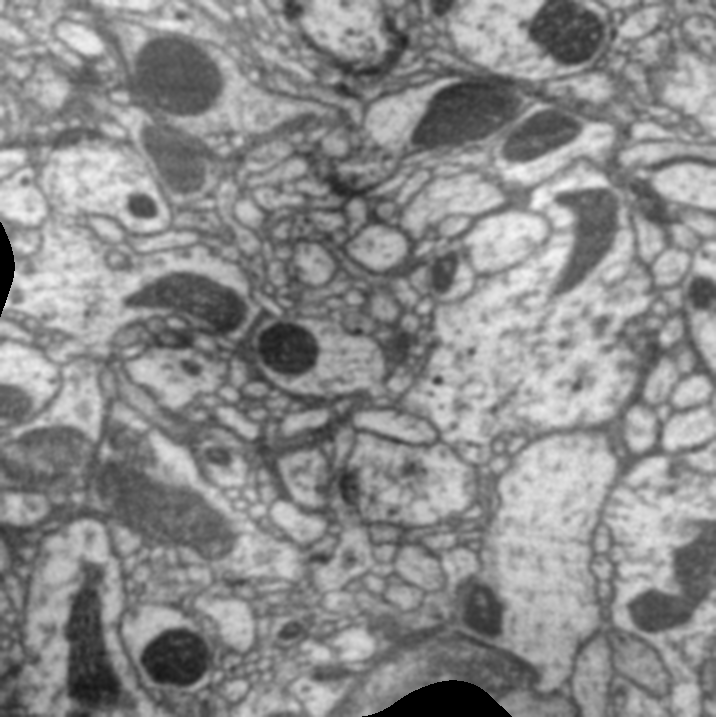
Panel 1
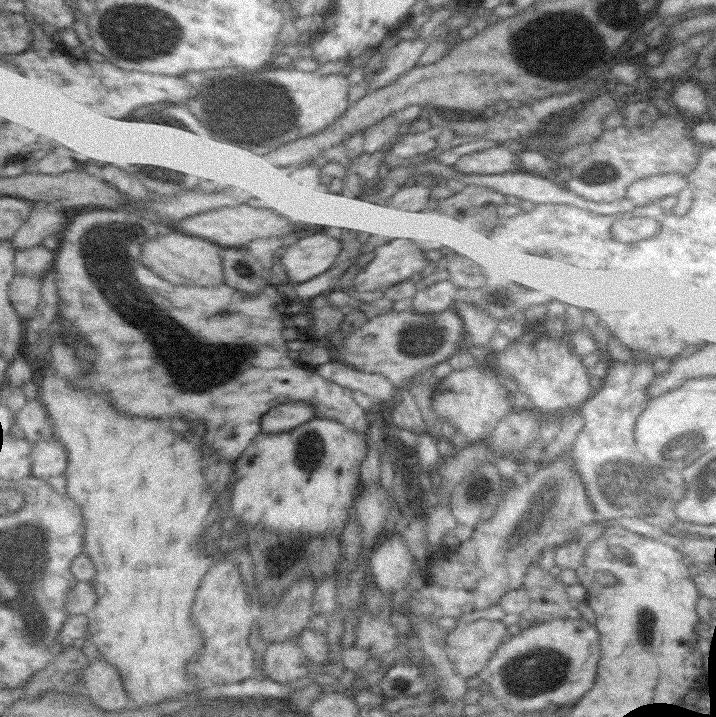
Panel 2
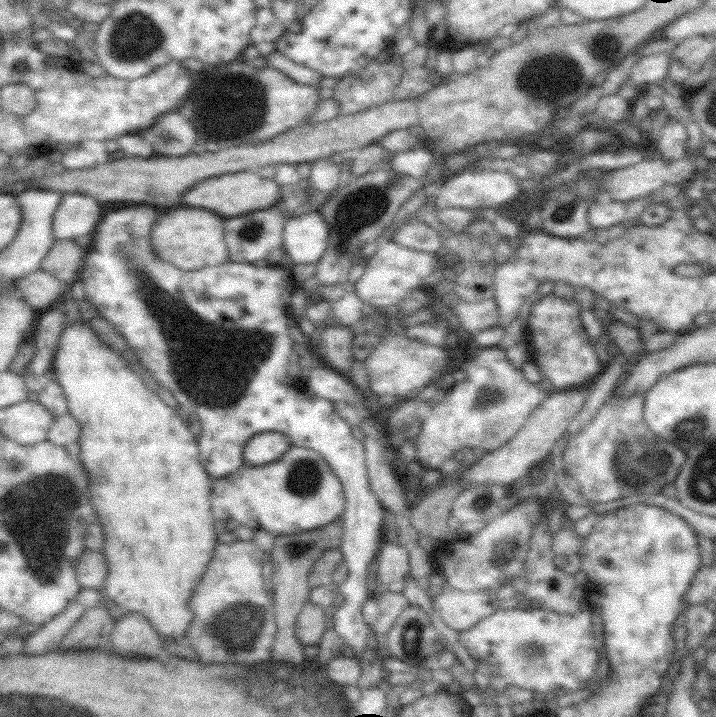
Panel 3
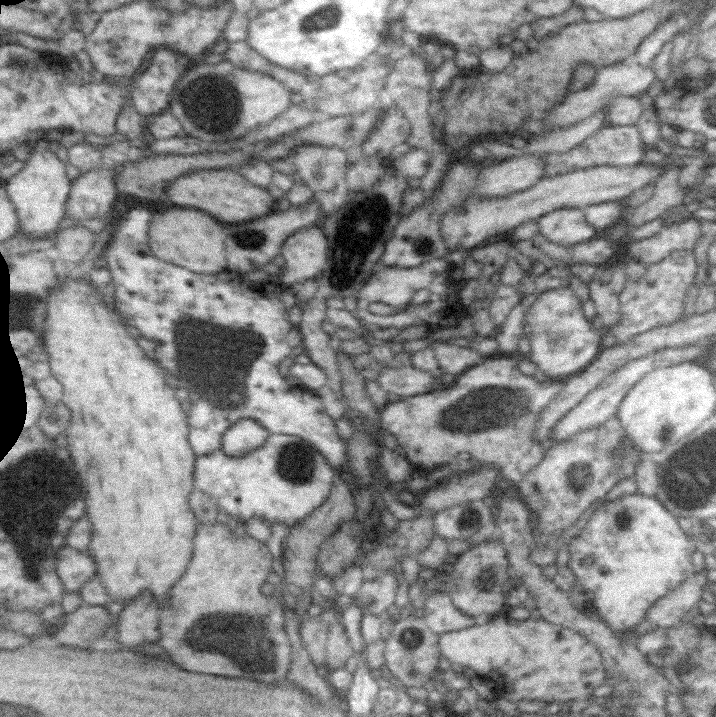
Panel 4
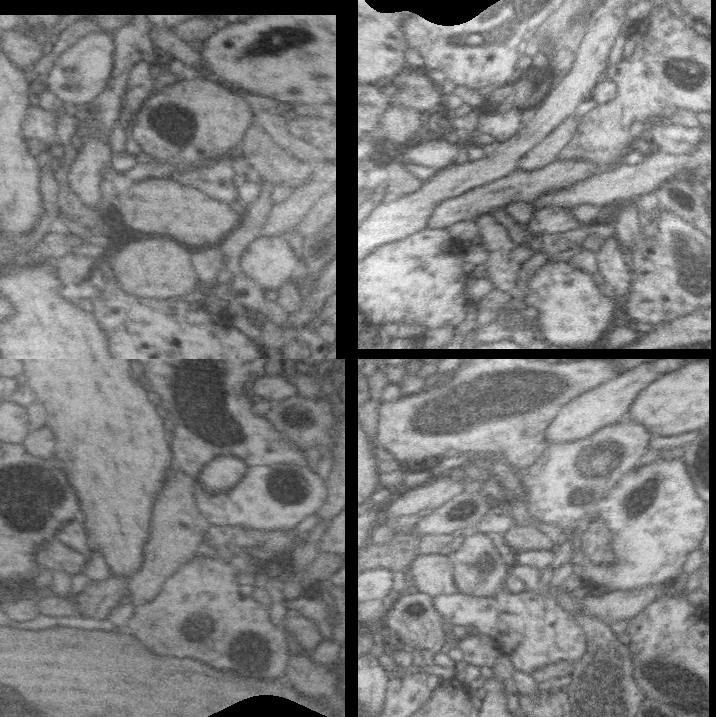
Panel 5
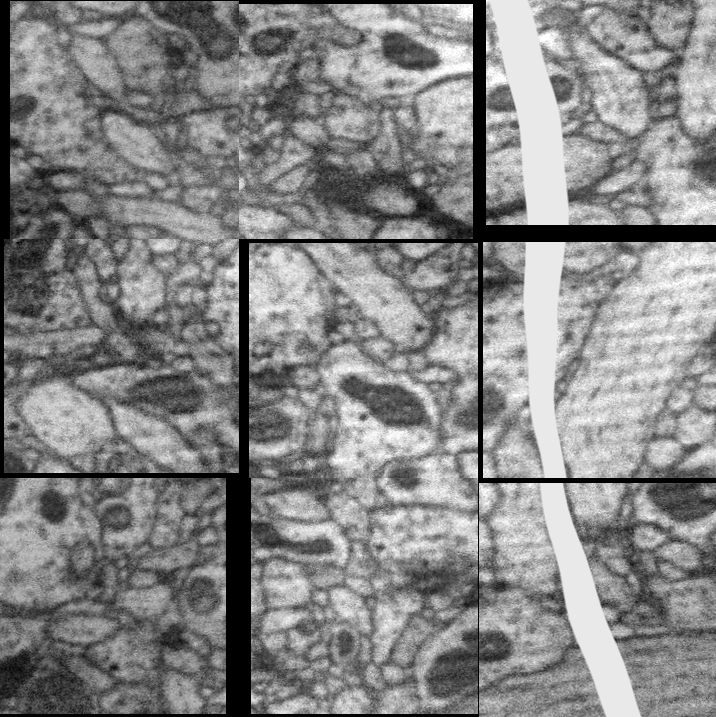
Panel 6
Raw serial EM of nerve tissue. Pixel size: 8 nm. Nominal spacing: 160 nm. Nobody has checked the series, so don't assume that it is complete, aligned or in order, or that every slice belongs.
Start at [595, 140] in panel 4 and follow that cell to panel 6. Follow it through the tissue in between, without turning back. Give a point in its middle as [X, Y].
[39, 98]

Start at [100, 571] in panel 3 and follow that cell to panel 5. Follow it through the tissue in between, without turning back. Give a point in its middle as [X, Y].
[55, 556]

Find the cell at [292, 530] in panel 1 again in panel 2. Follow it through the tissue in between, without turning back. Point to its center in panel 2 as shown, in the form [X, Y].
[390, 566]

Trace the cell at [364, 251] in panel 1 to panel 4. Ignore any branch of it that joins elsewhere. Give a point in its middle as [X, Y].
[302, 256]

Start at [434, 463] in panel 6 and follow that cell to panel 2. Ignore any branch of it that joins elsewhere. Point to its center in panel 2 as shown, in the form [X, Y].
[318, 467]

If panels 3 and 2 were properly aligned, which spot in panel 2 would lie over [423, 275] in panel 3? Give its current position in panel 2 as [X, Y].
[420, 267]

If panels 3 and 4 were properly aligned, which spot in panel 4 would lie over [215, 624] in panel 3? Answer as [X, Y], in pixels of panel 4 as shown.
[224, 630]

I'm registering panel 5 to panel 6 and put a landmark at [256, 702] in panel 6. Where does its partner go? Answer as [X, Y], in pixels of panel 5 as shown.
[459, 680]

